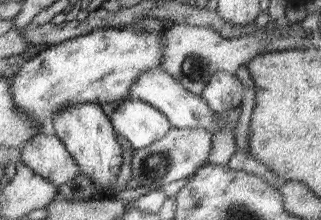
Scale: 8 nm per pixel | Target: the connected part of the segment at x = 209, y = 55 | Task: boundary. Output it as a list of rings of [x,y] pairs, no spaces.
[[[285,20],[270,21],[255,33],[248,33],[236,38],[226,38],[215,30],[199,24],[175,23],[168,26],[163,38],[163,62],[160,68],[171,74],[184,88],[200,95],[216,71],[236,74],[240,66],[253,60],[255,56],[267,52],[267,38],[271,30],[279,34],[279,28],[288,27],[292,23]]]

